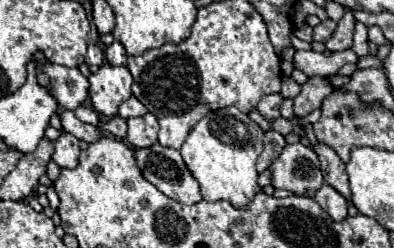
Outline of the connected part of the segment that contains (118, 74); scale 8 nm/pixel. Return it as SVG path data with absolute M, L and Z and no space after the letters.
M102 64L96 74L90 74L90 100L94 110L112 118L118 114L120 102L132 96L132 74L126 66Z

